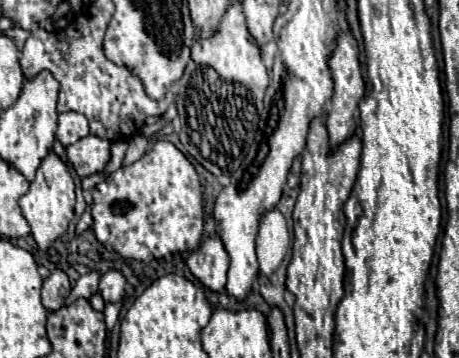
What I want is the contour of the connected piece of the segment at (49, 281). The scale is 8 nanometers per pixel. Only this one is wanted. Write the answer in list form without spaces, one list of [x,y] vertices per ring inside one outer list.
[[[55,269],[45,281],[43,281],[43,289],[41,289],[41,299],[43,299],[43,307],[51,313],[57,311],[59,307],[63,307],[63,303],[67,301],[71,293],[71,285],[67,275],[61,269]]]

